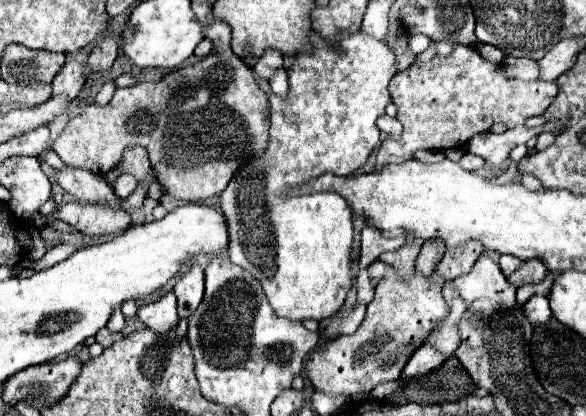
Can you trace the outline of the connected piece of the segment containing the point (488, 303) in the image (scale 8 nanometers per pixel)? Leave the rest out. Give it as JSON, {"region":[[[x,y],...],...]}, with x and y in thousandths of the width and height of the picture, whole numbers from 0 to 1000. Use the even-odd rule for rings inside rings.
{"region":[[[817,615],[800,659],[773,673],[773,692],[783,702],[783,712],[794,726],[794,755],[787,760],[787,774],[783,774],[787,822],[797,822],[804,837],[817,837],[824,827],[821,793],[828,793],[828,779],[834,779],[834,769],[848,750],[858,750],[862,740],[879,736],[879,692],[858,663],[852,635],[845,635],[834,615]]]}

